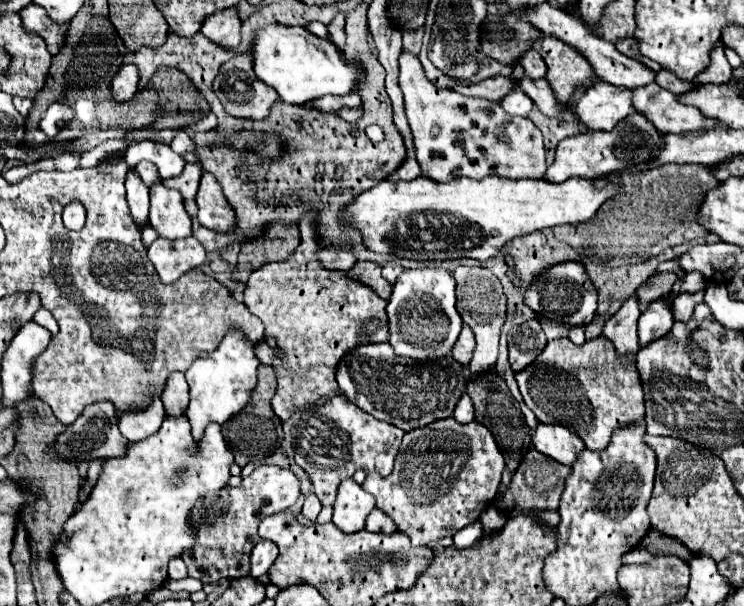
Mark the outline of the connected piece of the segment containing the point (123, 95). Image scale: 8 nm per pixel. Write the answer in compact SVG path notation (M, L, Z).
M124 63L112 79L110 93L112 93L114 101L126 103L136 95L136 91L138 91L138 71L132 63Z

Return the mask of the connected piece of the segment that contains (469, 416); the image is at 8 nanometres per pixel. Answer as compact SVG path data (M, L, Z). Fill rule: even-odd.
M468 395L460 397L460 401L456 403L454 417L456 417L456 421L460 421L460 423L470 423L470 421L474 421L474 407L472 407L472 399L470 399Z

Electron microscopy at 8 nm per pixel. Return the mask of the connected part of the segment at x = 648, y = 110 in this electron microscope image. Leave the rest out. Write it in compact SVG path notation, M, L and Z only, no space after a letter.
M658 83L634 89L634 107L642 111L662 133L688 133L724 127L716 119L708 119L696 107L684 105L676 95L664 91Z

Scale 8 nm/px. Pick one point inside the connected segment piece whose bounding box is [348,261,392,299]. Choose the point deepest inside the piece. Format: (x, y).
(367, 272)

